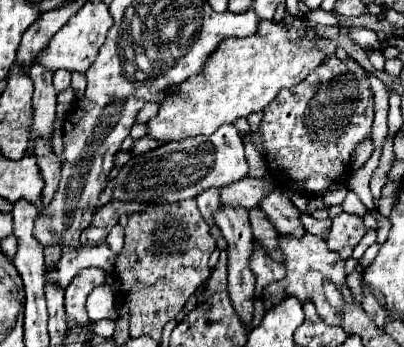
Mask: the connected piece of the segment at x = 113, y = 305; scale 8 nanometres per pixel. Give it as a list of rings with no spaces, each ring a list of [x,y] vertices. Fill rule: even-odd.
[[[102,284],[98,288],[92,290],[92,294],[88,296],[88,302],[86,302],[86,308],[88,308],[88,316],[92,322],[96,320],[118,320],[120,316],[120,302],[118,302],[118,294],[112,286],[108,284]]]

